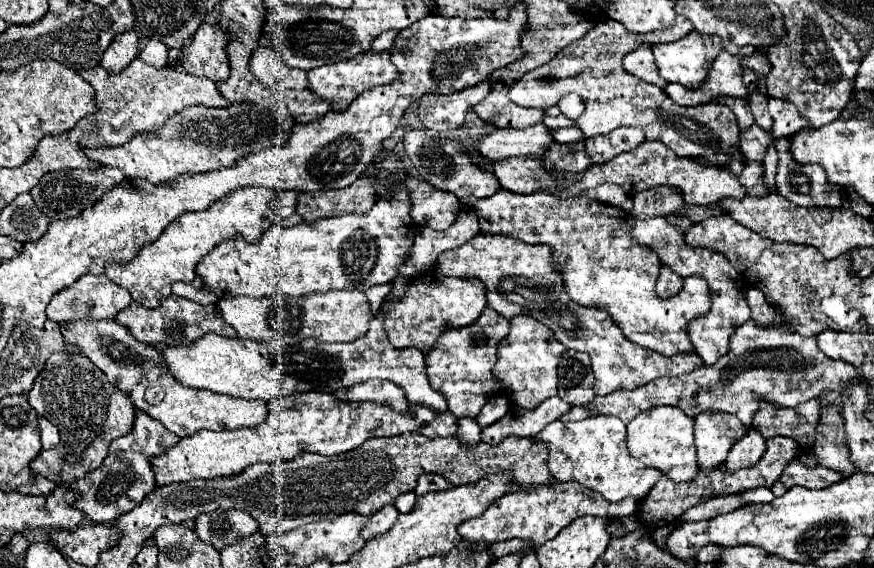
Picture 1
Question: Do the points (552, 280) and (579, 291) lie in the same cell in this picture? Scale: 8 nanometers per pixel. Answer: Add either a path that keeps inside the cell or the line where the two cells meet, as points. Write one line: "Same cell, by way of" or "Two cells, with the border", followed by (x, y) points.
Two cells, with the border (535, 245), (549, 245), (553, 249), (556, 263), (562, 265), (562, 275), (566, 291), (575, 302), (583, 306), (602, 308), (611, 316)

